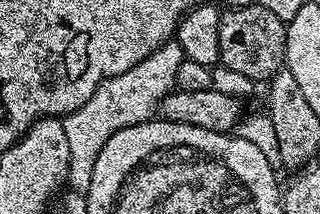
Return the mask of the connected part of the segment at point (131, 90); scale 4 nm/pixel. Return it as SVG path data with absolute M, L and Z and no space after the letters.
M176 41L163 42L146 60L134 64L130 72L122 72L122 76L110 76L98 84L94 96L82 104L73 114L63 115L66 128L66 140L70 147L70 164L68 165L67 185L79 194L87 195L90 188L90 176L94 176L94 160L98 160L98 152L114 136L114 132L122 132L122 128L130 128L134 124L153 121L159 111L160 101L176 89L178 68L182 68L185 57L182 48Z

